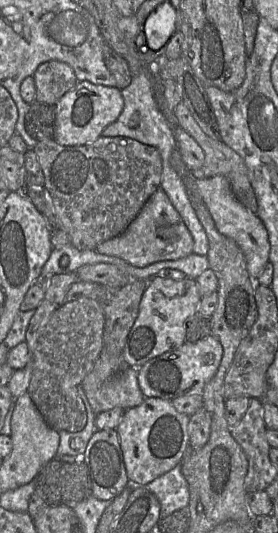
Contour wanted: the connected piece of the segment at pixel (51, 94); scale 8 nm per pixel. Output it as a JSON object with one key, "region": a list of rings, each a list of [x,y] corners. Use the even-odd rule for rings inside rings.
{"region":[[[57,60],[40,64],[33,78],[36,87],[35,101],[48,105],[55,105],[78,83],[72,67]]]}

